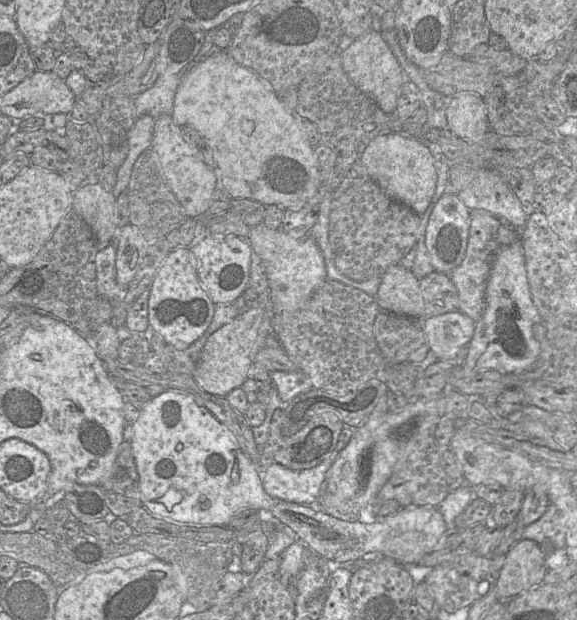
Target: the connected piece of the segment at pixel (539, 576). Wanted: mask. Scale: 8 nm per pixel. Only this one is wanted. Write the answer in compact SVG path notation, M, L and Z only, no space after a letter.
M521 539L505 555L496 584L497 602L510 599L543 583L547 551L537 542Z

